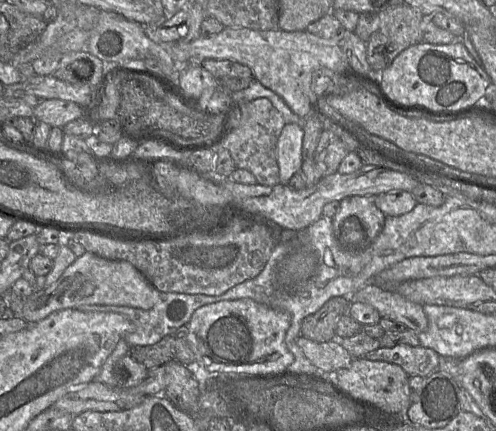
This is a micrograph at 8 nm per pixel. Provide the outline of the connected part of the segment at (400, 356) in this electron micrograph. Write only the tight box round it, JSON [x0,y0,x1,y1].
[365,344,440,378]

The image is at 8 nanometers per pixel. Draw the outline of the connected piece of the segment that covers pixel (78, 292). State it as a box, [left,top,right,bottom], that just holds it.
[21,251,160,323]

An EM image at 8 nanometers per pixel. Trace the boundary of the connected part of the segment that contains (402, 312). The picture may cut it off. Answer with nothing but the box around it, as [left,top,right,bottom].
[347,284,428,333]

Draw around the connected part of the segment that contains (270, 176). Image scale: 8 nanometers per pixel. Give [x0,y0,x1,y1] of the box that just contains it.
[219,98,286,186]

